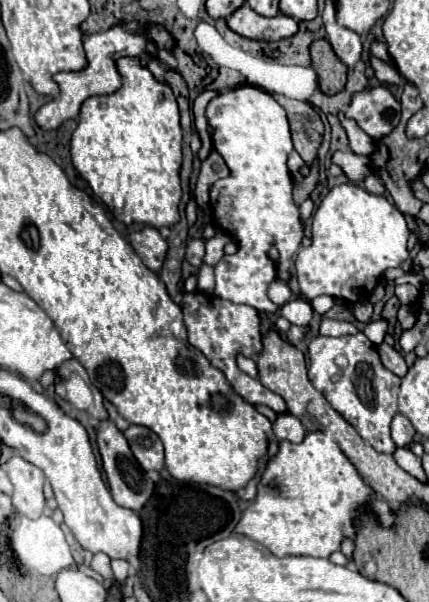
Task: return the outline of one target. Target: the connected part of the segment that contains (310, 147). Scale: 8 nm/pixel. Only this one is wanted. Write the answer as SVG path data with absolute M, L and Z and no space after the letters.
M278 93L274 95L274 99L288 113L294 149L300 153L304 163L310 165L318 153L318 147L322 143L322 133L324 133L324 125L320 121L318 113L306 101L294 101L294 99L288 99Z

